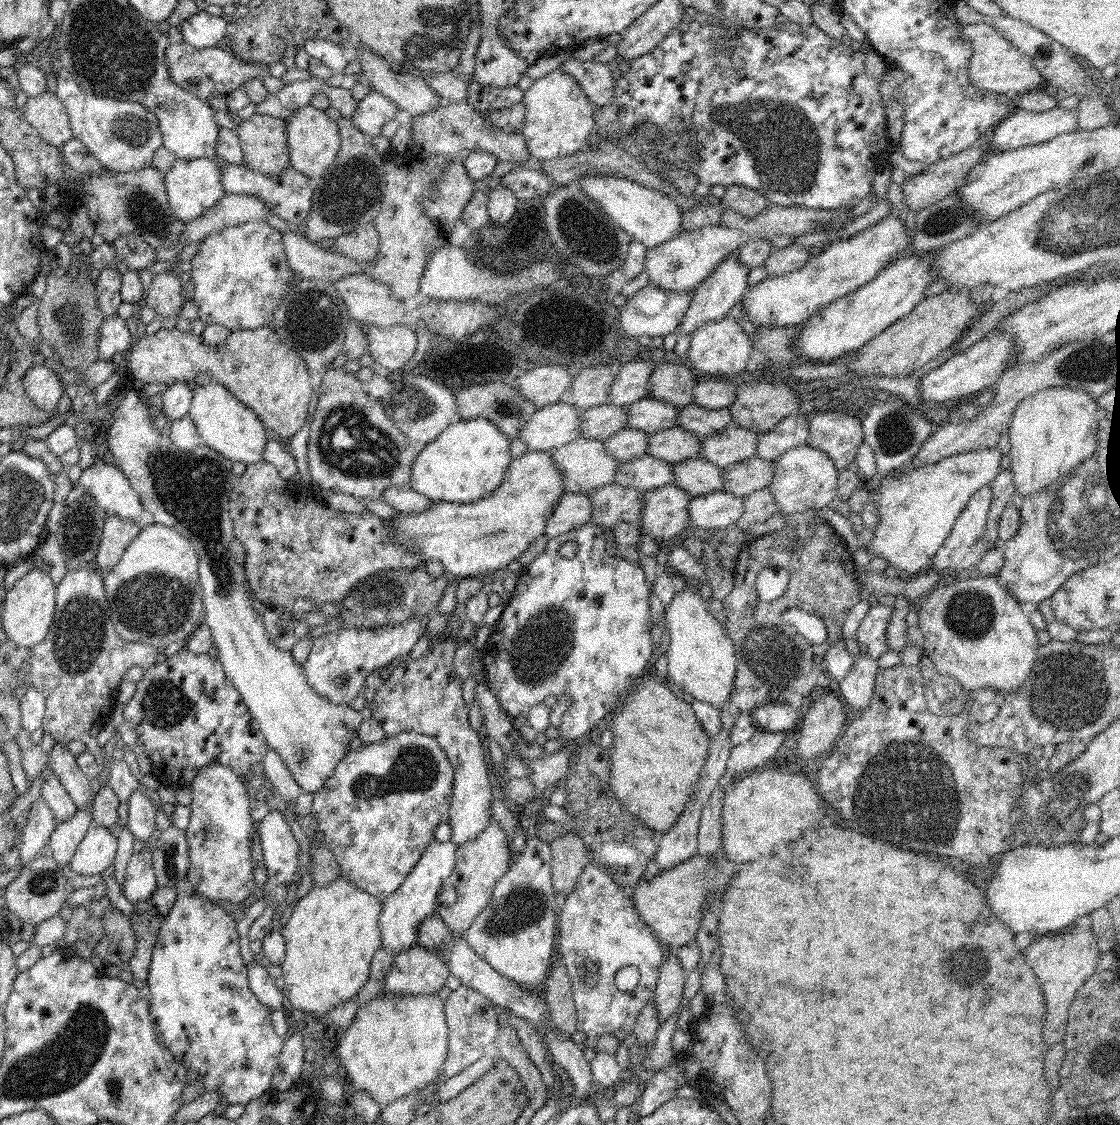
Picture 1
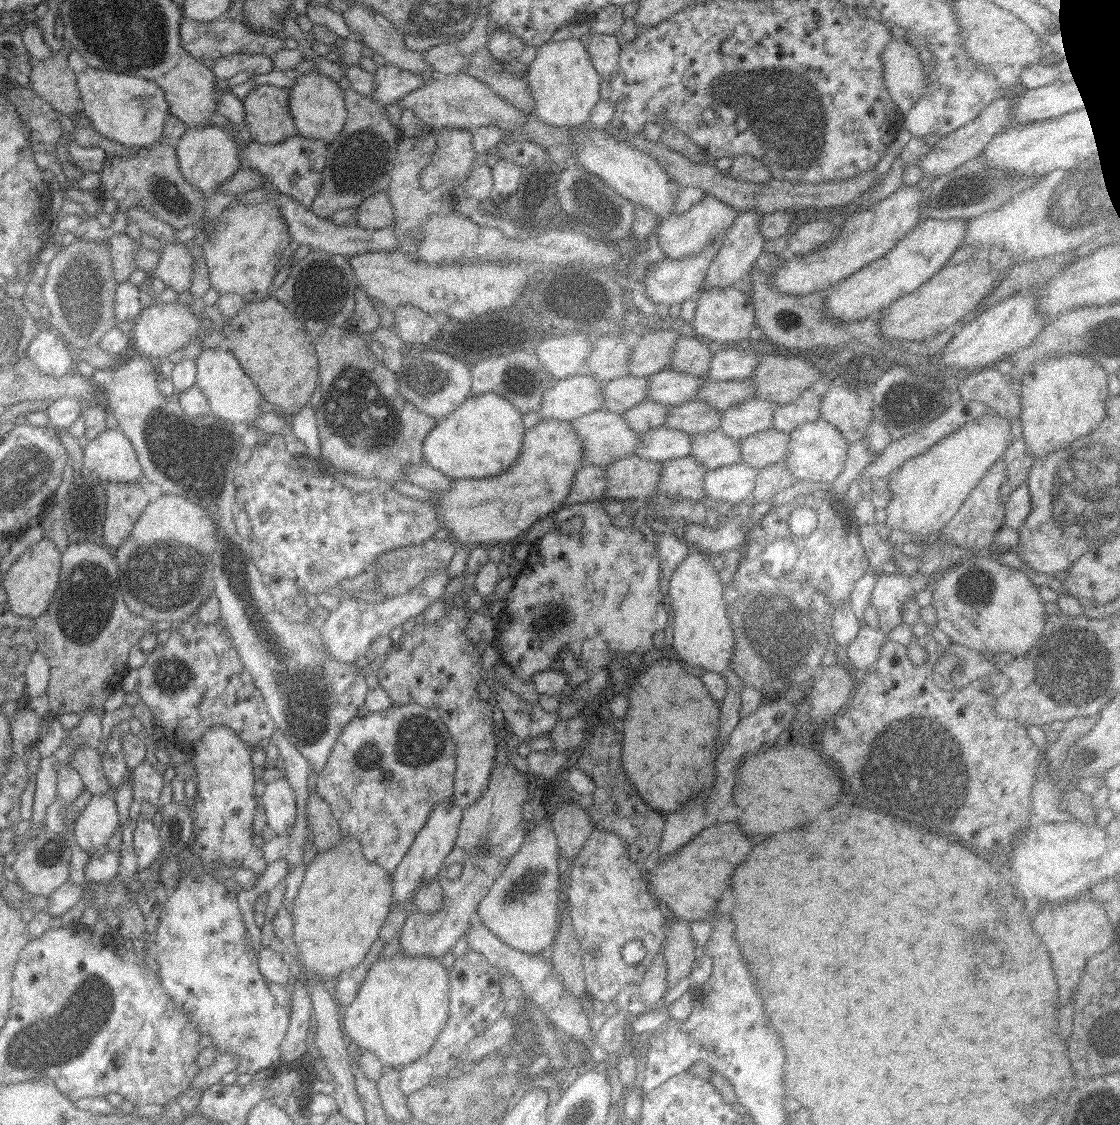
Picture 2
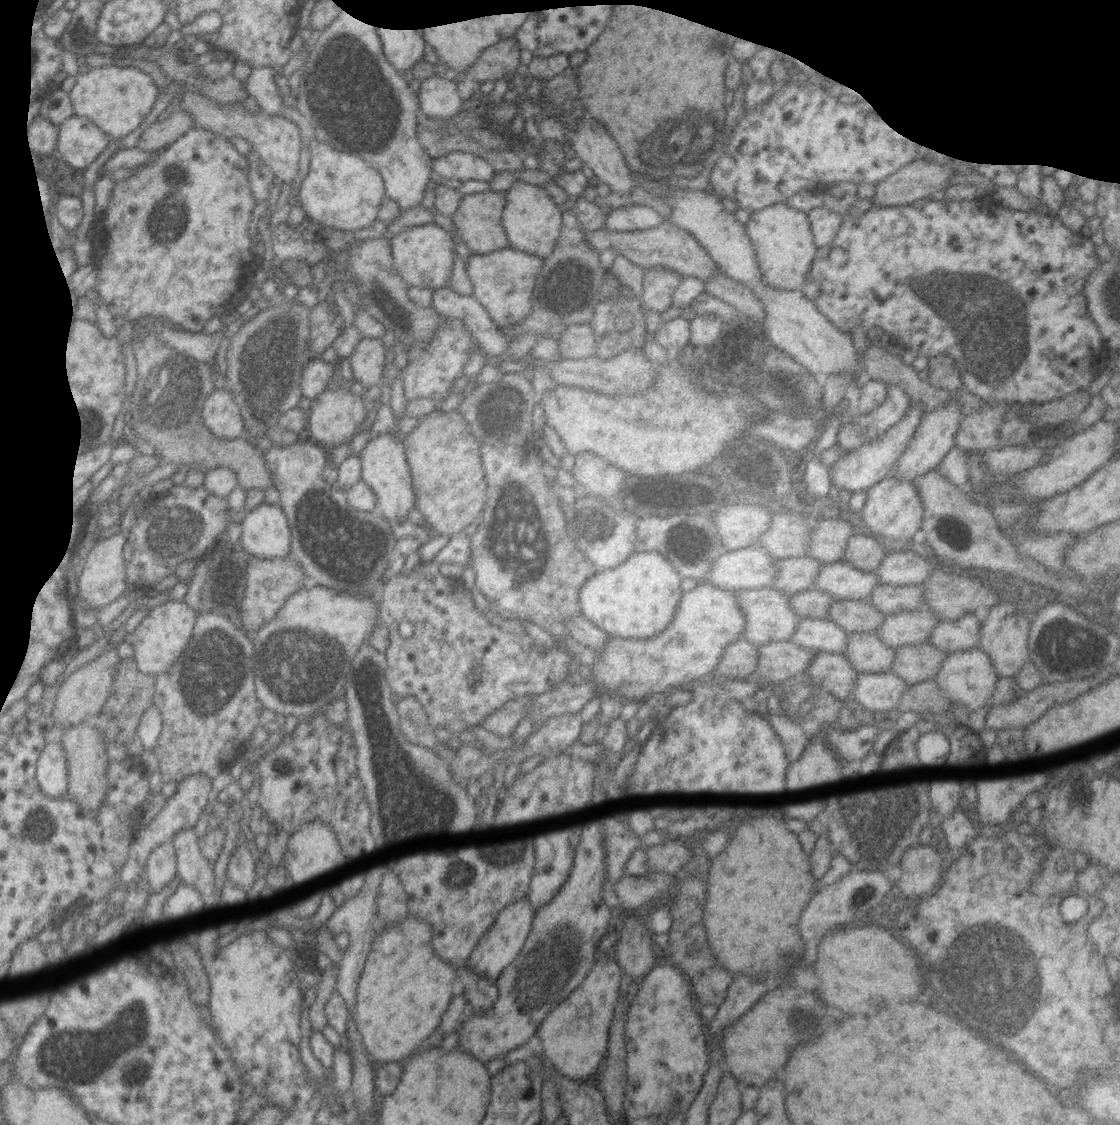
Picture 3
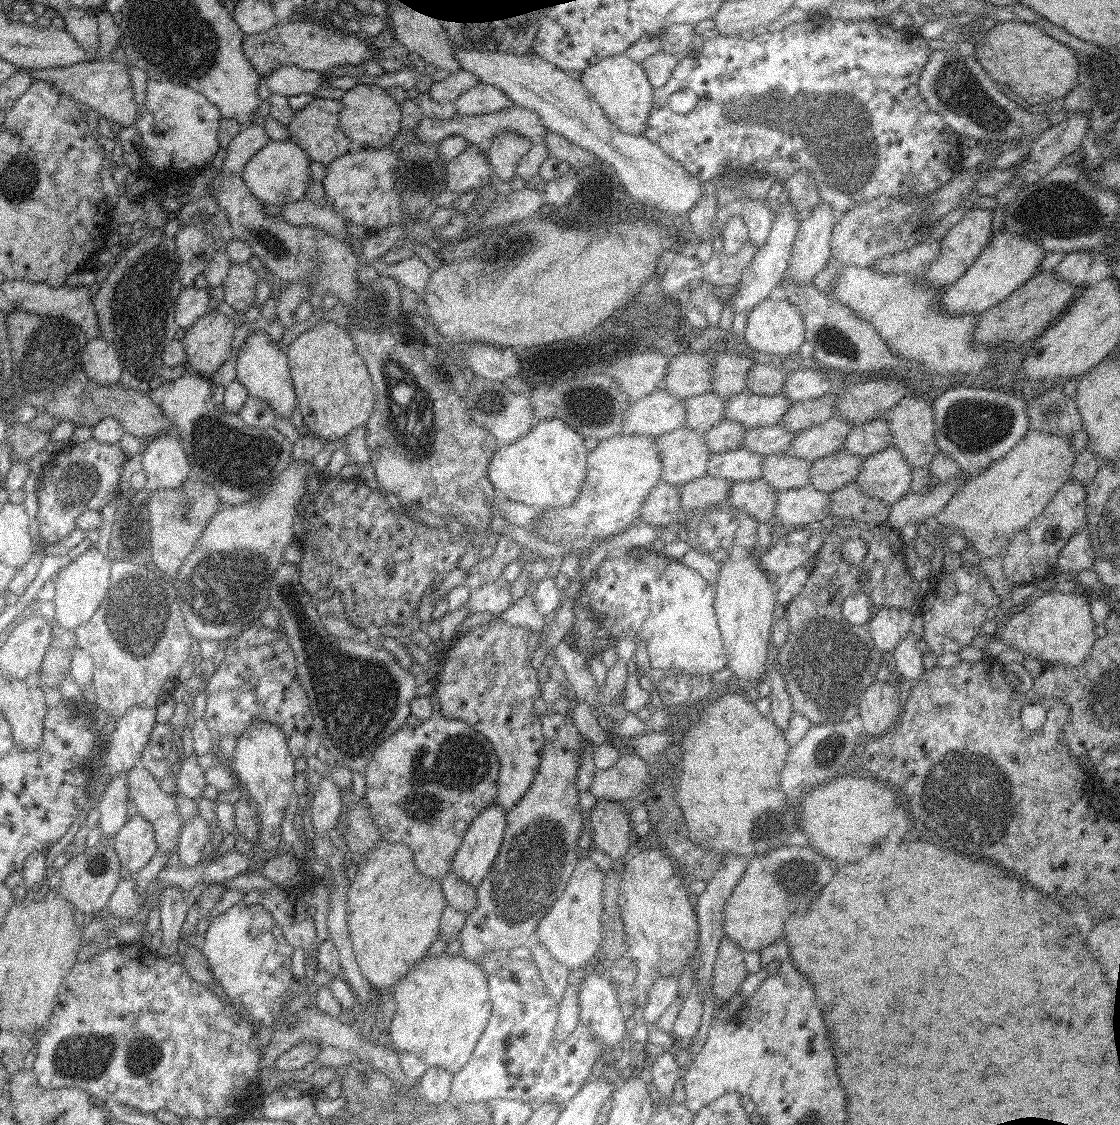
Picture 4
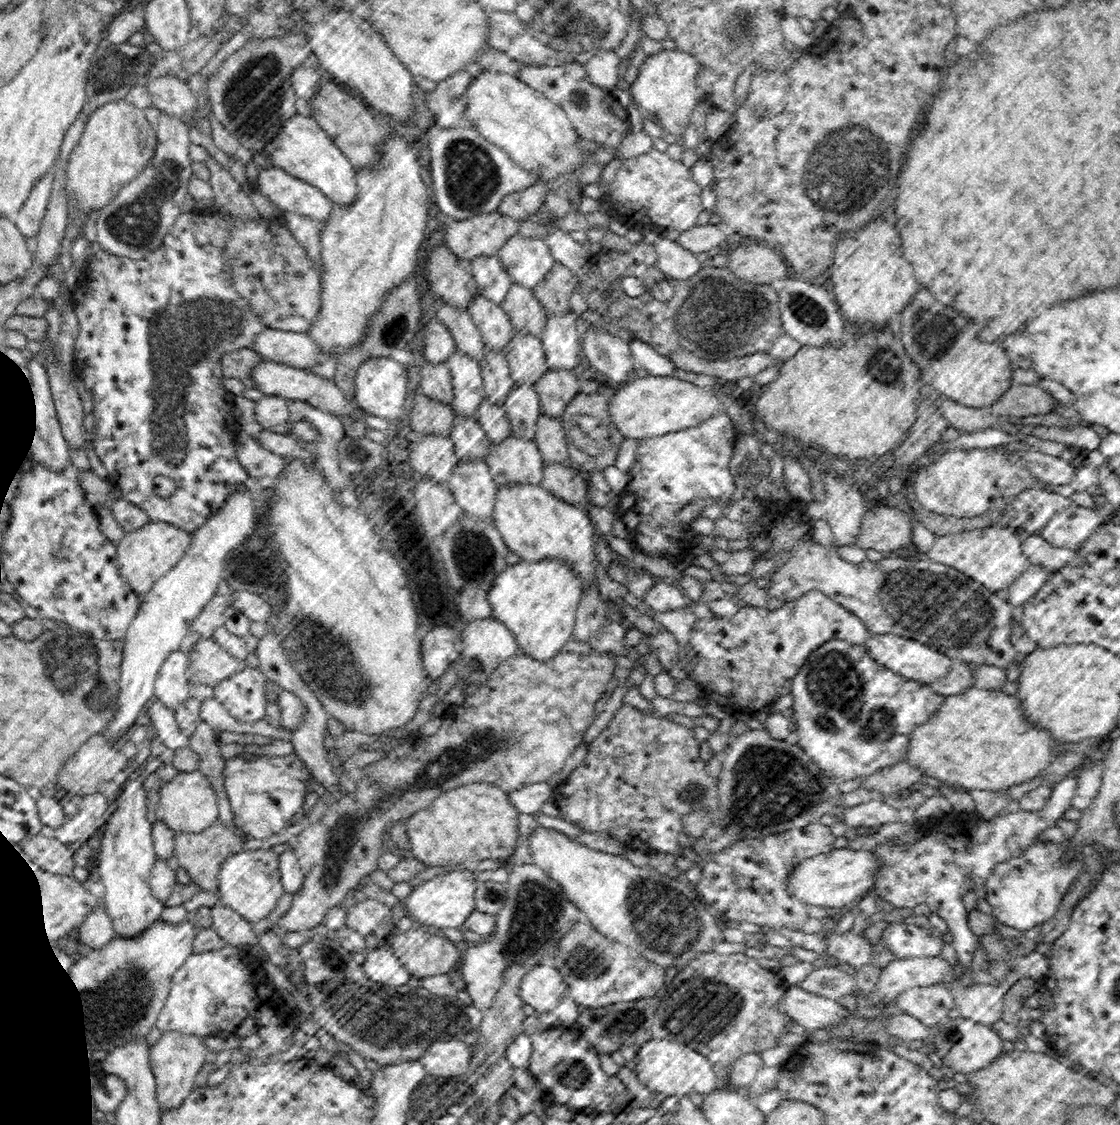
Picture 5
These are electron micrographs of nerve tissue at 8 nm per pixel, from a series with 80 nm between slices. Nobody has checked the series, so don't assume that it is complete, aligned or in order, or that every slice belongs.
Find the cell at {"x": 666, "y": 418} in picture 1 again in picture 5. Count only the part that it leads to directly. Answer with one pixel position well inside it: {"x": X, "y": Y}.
{"x": 469, "y": 393}

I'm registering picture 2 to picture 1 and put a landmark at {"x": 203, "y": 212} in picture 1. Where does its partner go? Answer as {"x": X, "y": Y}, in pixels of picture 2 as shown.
{"x": 214, "y": 184}

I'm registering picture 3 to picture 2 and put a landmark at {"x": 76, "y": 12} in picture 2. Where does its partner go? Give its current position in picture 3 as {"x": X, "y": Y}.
{"x": 317, "y": 83}

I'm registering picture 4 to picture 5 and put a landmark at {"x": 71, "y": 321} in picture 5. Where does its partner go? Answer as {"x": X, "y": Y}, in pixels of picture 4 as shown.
{"x": 851, "y": 16}

